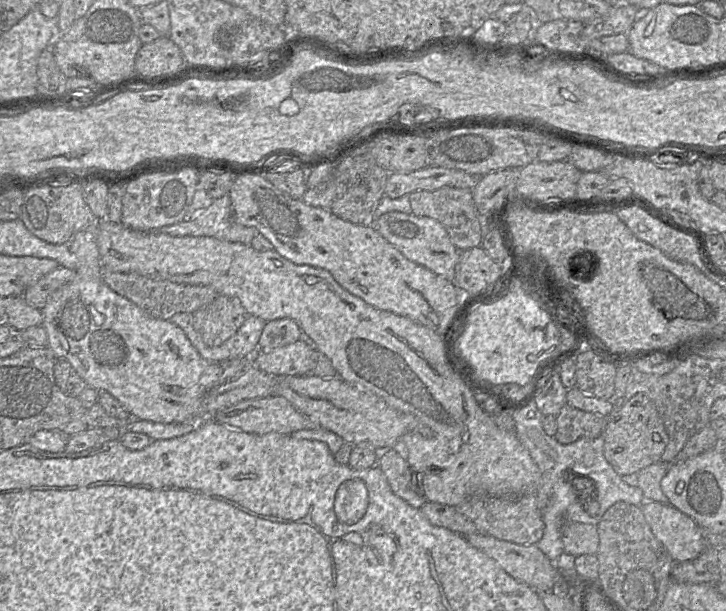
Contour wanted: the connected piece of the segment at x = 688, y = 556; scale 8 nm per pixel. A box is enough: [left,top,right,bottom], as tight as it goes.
[641,501,706,563]

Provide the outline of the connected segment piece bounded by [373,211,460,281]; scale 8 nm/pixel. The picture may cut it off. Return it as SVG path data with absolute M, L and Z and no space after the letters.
M398 211L387 212L373 224L377 231L406 258L422 265L449 281L454 280L460 250L453 244L445 227L437 220Z

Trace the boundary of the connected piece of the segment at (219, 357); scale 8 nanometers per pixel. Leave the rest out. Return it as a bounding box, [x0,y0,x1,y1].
[169,312,266,362]

